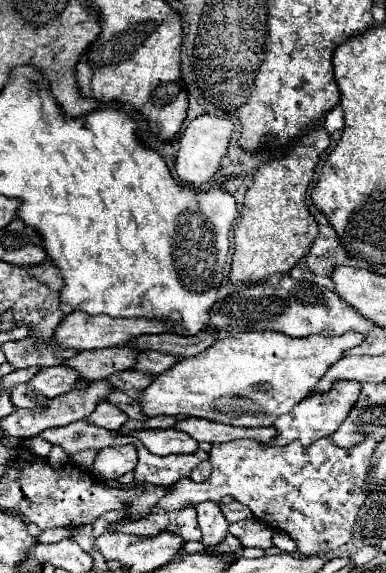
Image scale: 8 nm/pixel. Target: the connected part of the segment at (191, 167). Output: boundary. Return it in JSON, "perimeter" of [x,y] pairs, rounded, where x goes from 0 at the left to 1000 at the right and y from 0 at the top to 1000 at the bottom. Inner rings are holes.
{"perimeter":[[[513,202],[503,206],[482,227],[472,230],[461,251],[461,272],[456,272],[456,307],[472,321],[492,325],[492,328],[518,328],[523,321],[544,318],[544,311],[565,300],[570,293],[570,279],[580,276],[585,269],[585,258],[591,258],[591,248],[596,248],[596,237],[601,237],[601,227],[606,227],[606,216],[585,206],[560,206],[560,202]]]}

